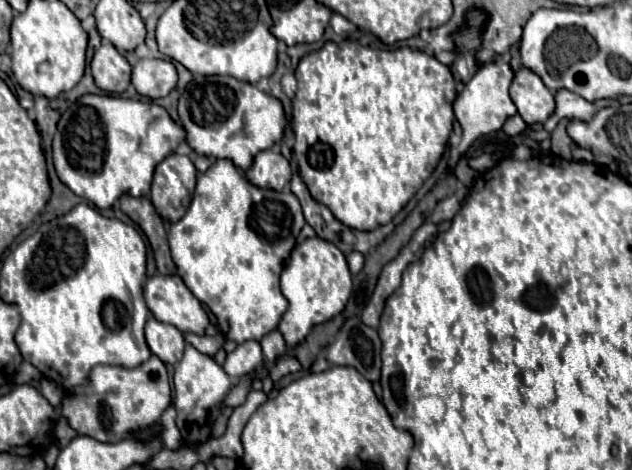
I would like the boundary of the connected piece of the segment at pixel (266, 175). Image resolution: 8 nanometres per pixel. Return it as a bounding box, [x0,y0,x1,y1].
[245,149,291,191]

